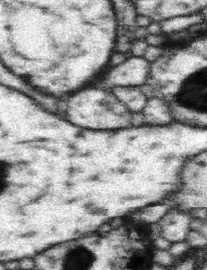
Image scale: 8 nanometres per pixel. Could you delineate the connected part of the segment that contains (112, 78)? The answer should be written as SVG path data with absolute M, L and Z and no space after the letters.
M128 56L126 62L116 65L116 68L112 68L112 70L102 78L102 84L104 84L106 88L142 86L142 84L146 84L148 78L149 63L150 62L144 58Z

